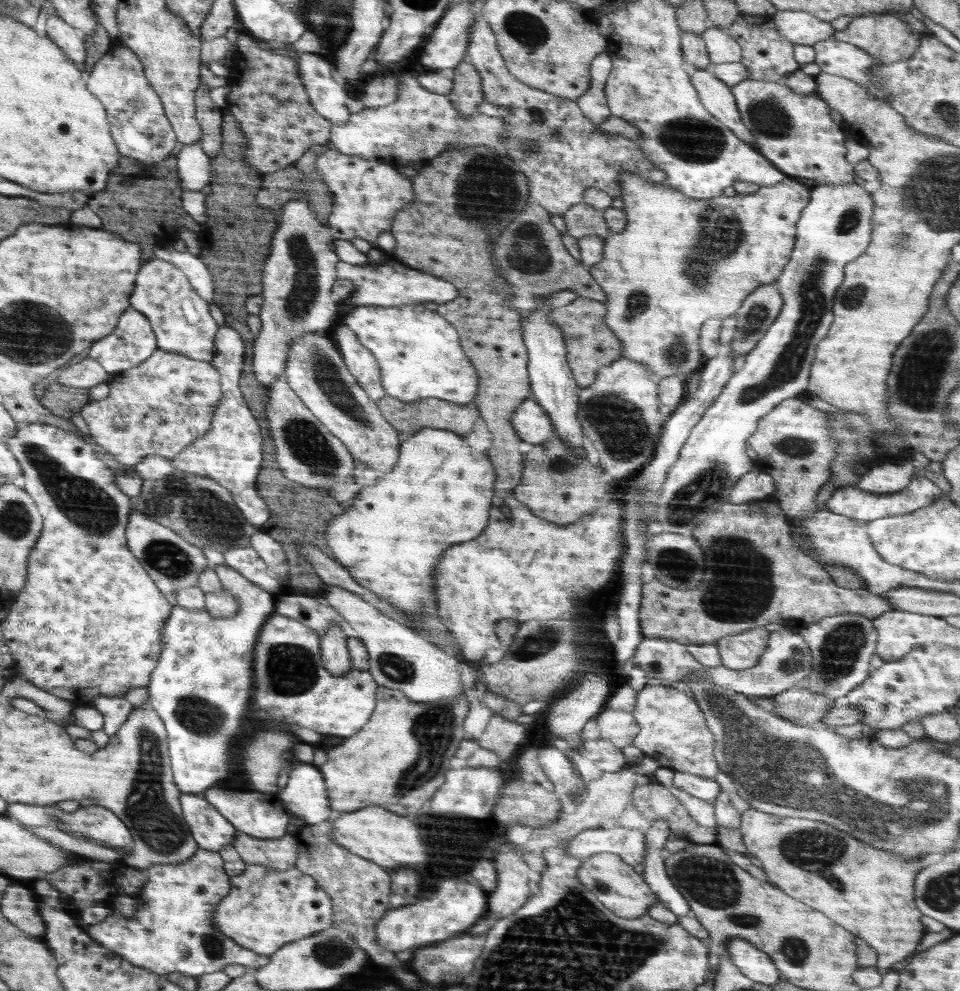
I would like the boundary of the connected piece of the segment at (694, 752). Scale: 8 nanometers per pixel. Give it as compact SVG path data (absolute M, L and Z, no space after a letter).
M646 685L639 690L631 713L640 732L632 746L642 750L645 756L658 760L664 768L712 779L720 771L714 756L714 736L702 718L699 704L689 694L681 688L662 685Z

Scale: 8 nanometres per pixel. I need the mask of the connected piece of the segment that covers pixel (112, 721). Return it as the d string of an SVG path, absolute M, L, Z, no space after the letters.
M100 696L92 702L92 707L104 715L103 728L109 738L118 734L120 728L127 722L134 710L134 706L126 700L125 696L120 696L120 698Z

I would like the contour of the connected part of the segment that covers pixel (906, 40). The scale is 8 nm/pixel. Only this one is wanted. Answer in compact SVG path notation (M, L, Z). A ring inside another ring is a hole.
M868 14L856 17L844 30L835 31L832 37L837 41L860 47L866 54L883 64L910 59L922 43L914 36L914 32L908 32L908 24L904 24L904 20L893 14Z

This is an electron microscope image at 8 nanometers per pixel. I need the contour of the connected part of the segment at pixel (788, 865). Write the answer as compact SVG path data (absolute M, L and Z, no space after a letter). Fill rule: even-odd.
M756 809L741 814L739 831L744 846L762 860L764 870L784 894L824 912L878 952L875 968L884 975L896 962L912 956L926 930L914 904L914 880L932 858L904 860L836 830L824 822L781 817ZM842 836L846 836L842 840ZM822 846L822 860L820 860Z

